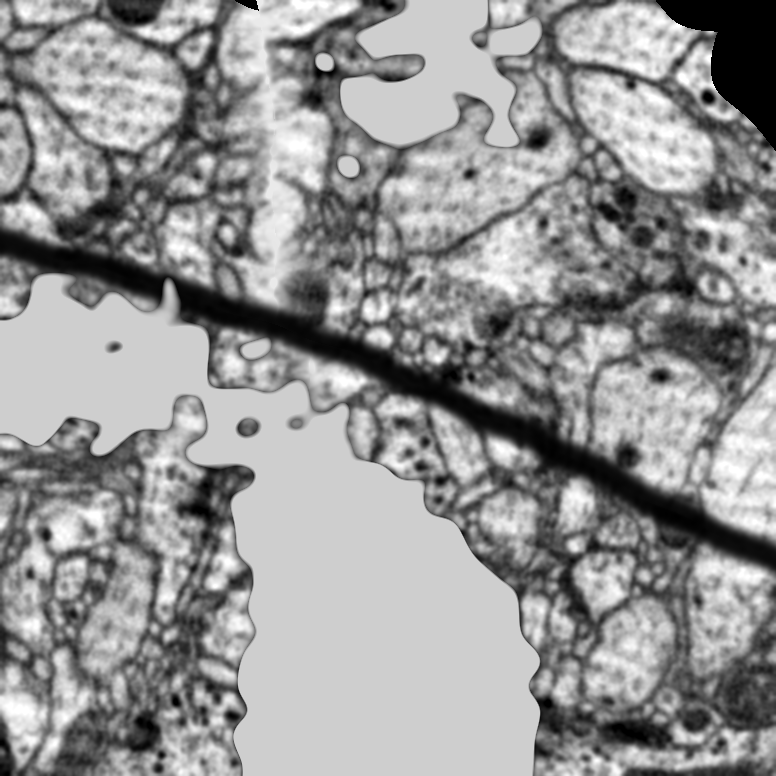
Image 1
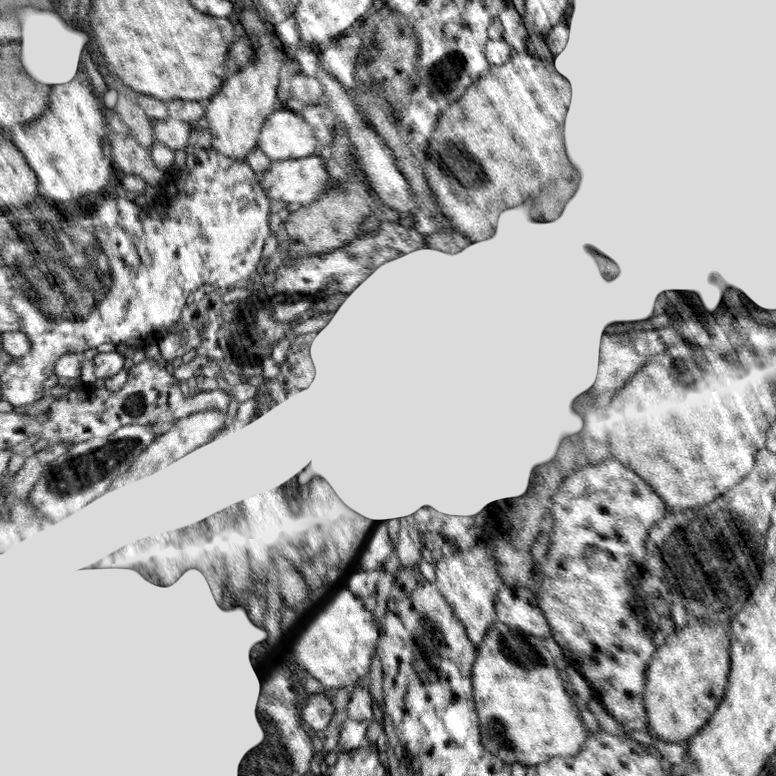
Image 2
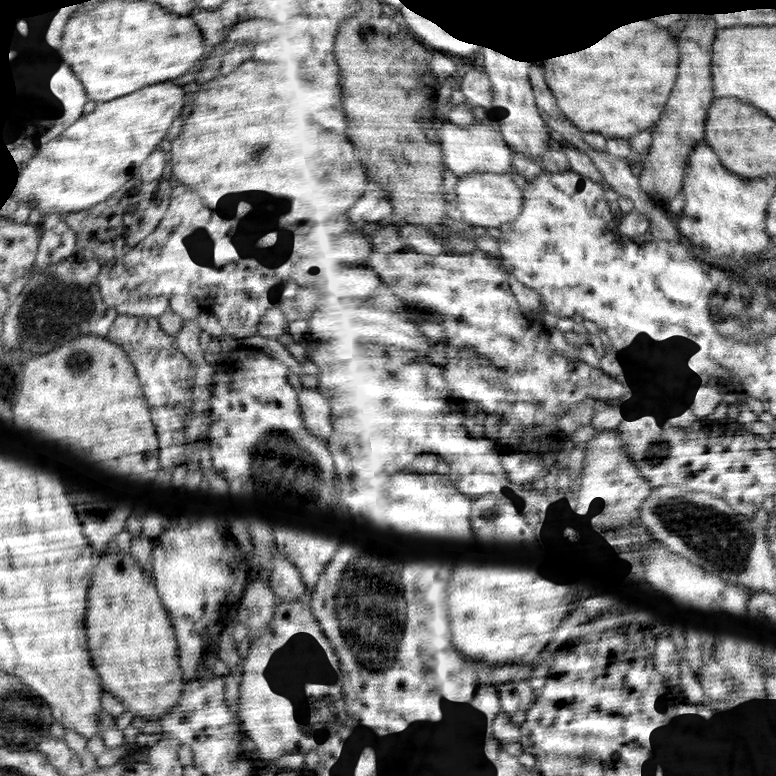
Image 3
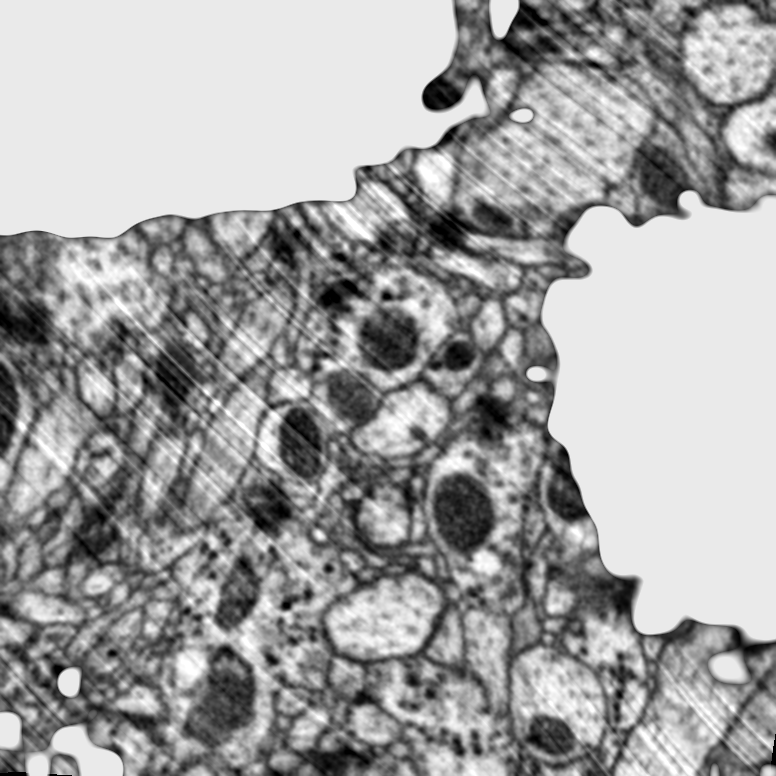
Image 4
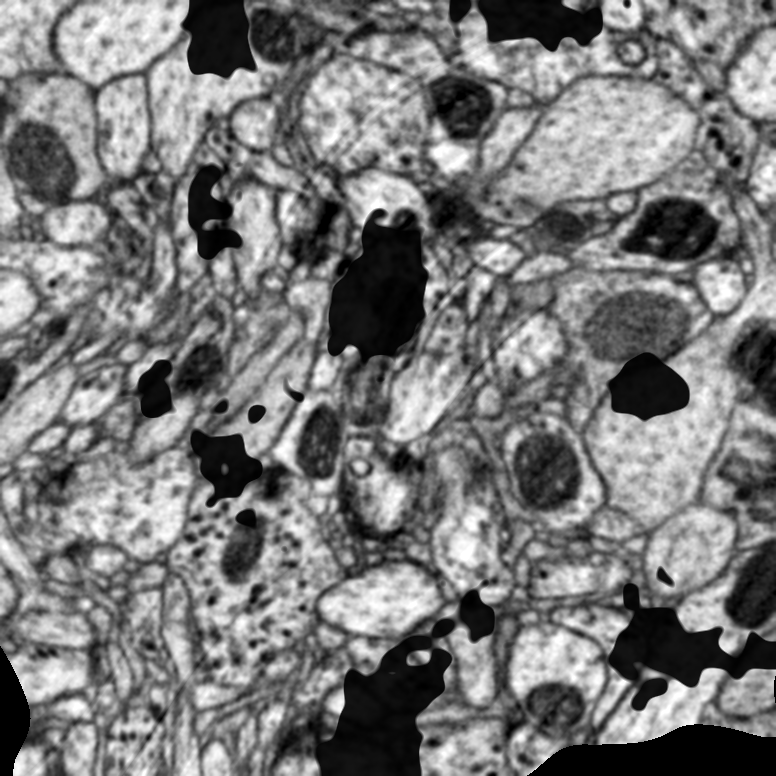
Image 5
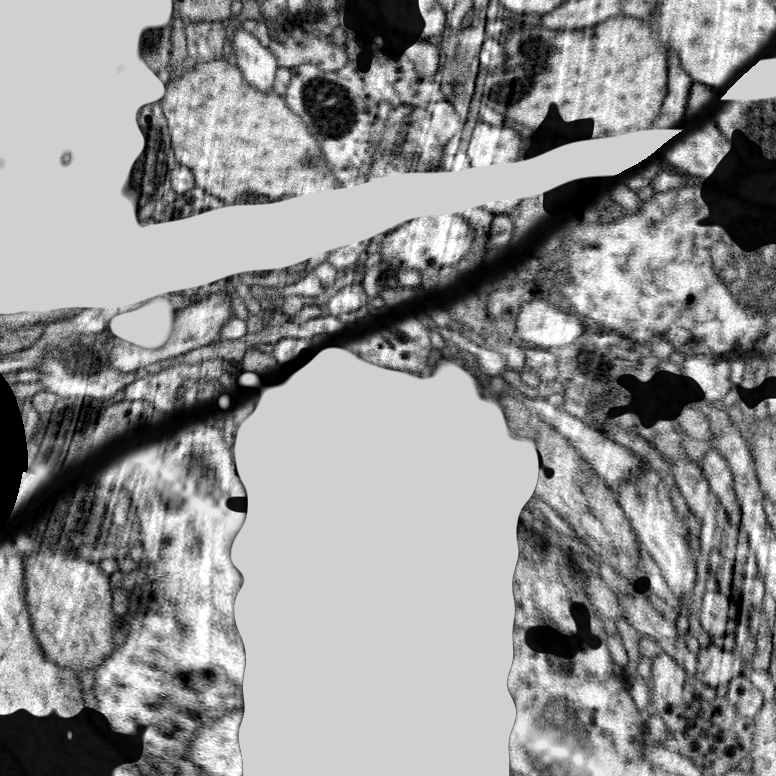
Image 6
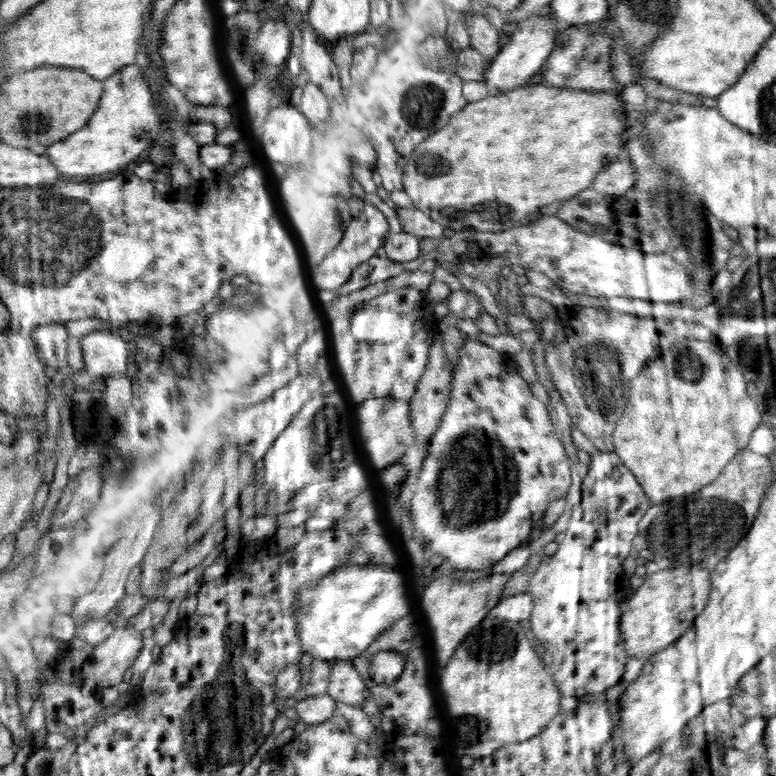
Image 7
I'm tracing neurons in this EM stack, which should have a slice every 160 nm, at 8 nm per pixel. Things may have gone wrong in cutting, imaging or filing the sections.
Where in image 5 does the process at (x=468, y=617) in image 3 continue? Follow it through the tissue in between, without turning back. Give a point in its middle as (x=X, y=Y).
(x=381, y=603)

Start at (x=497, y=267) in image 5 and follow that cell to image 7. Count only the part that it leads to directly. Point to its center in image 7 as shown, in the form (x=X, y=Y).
(x=402, y=247)

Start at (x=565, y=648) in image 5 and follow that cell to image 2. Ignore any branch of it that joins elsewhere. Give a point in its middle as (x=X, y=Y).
(x=525, y=711)

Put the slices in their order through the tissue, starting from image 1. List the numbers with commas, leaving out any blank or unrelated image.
1, 3, 2, 7, 6, 4, 5

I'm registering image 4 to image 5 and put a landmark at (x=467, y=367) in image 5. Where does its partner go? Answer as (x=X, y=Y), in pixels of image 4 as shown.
(x=487, y=385)

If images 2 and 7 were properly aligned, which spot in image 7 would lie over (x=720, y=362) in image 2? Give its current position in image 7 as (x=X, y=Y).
(x=716, y=351)

